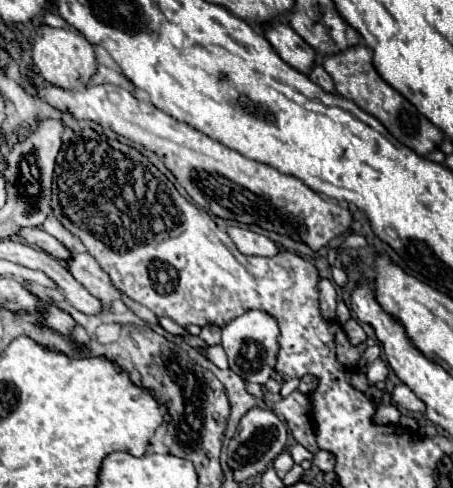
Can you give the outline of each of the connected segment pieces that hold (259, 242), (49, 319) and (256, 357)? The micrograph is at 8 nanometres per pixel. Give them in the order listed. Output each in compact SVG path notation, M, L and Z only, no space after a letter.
M228 228L228 236L236 244L236 248L246 256L272 258L280 252L280 248L270 238L266 238L262 234L256 234L252 230L238 230L238 228L232 230L232 228Z
M50 306L50 310L44 314L44 318L46 318L46 324L50 328L54 328L54 330L58 330L62 334L68 334L68 332L74 330L74 320L56 306Z
M248 310L230 324L222 328L222 348L226 350L230 370L234 370L240 378L246 382L256 382L256 384L266 384L266 380L272 376L276 358L278 358L278 336L280 328L272 316L268 316L262 310Z

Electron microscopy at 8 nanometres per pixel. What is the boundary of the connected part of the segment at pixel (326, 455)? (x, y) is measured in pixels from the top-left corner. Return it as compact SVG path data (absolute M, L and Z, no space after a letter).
M318 450L314 454L314 460L312 460L312 464L316 464L322 472L330 472L332 470L332 462L334 462L334 456L330 452L326 452L326 450Z

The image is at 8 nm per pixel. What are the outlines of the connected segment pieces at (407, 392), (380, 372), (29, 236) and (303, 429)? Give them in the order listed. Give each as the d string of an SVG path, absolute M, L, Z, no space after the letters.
M396 384L392 390L392 400L398 408L410 410L410 412L424 412L424 404L414 396L414 392L406 384Z
M376 360L370 368L368 368L368 372L366 372L366 378L368 378L368 384L370 386L374 386L376 382L380 382L380 380L386 380L386 376L388 376L388 366L386 366L386 362L384 360Z
M20 228L20 230L18 230L18 236L20 236L26 244L42 248L42 250L48 252L50 256L56 256L56 258L60 258L60 260L66 260L66 258L68 258L68 250L66 250L56 238L52 238L50 234L46 234L46 232L40 230L40 228Z
M294 390L282 402L274 404L272 410L286 418L286 422L288 422L296 442L300 442L310 452L318 450L316 434L314 434L314 424L312 424L312 418L310 418L308 394L302 394L300 390Z

